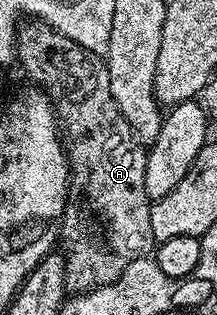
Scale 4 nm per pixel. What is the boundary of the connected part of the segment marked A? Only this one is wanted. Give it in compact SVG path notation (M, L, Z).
M24 21L16 32L16 54L31 82L48 95L56 111L62 132L64 149L68 153L68 204L60 218L59 242L65 259L65 289L69 296L84 295L87 291L110 285L136 259L145 258L153 250L154 240L150 229L152 203L146 193L144 170L146 155L133 135L126 117L110 93L108 64L90 49L82 49L70 37L62 37L50 25L39 21Z

